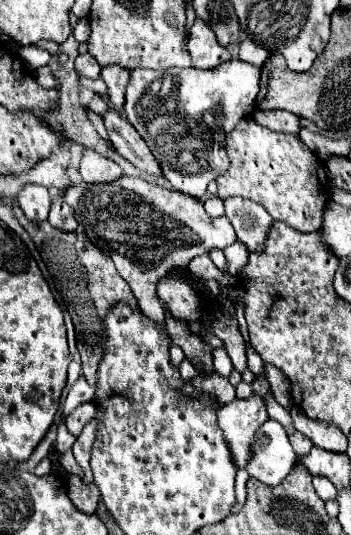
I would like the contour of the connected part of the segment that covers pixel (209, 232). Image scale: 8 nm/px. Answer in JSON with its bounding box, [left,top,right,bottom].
[63,176,237,330]

